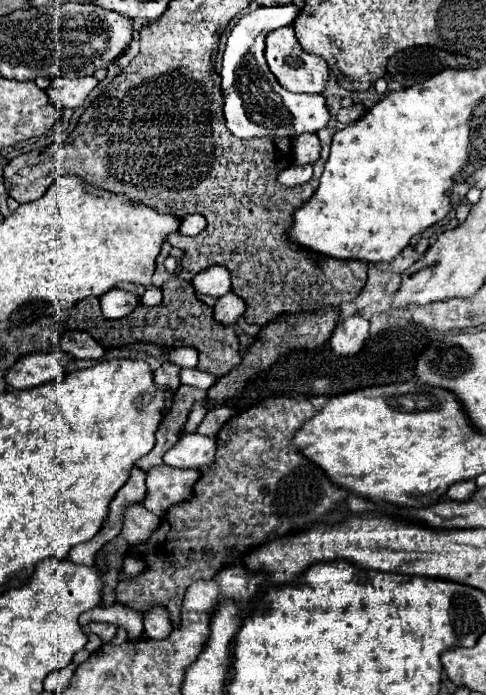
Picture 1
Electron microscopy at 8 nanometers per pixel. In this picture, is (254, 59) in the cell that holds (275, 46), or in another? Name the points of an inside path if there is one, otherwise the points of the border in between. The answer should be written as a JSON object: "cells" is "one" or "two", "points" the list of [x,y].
{"cells":"two","points":[[292,25],[272,30],[268,34],[265,41],[265,57],[268,66],[282,88],[295,93],[322,94]]}

